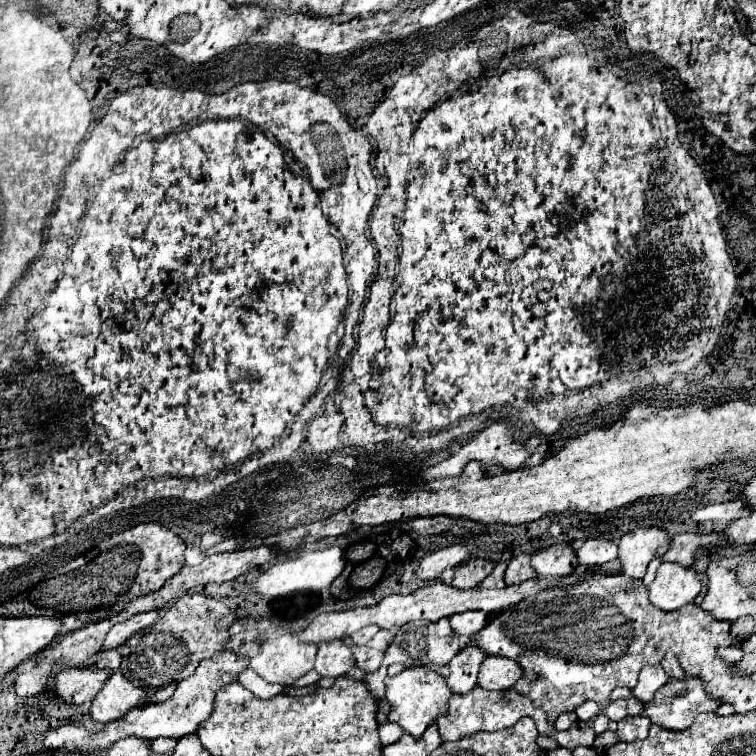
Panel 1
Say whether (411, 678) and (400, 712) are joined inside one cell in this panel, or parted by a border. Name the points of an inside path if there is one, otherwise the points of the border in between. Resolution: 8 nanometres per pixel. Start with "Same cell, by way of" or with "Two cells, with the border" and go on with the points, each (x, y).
Same cell, by way of (408, 695)

